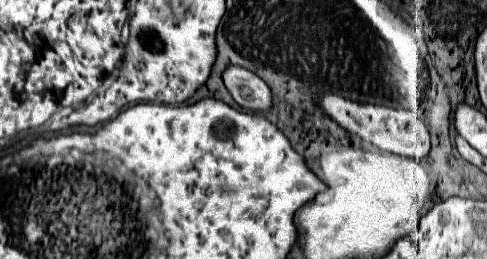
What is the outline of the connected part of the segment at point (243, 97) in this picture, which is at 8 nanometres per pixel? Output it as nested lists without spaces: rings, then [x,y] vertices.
[[[240,65],[226,67],[222,73],[222,81],[230,91],[232,99],[244,109],[264,111],[272,105],[270,87],[258,75],[252,75],[252,71]]]

